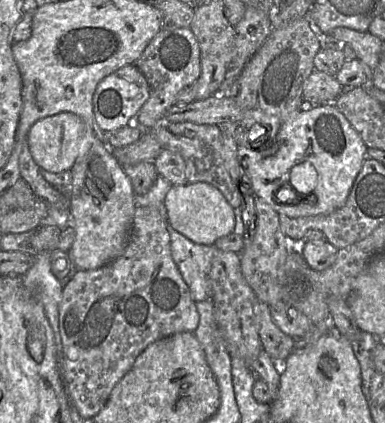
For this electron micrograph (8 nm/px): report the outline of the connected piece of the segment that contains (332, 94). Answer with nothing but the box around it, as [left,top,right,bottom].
[303,70,344,105]

